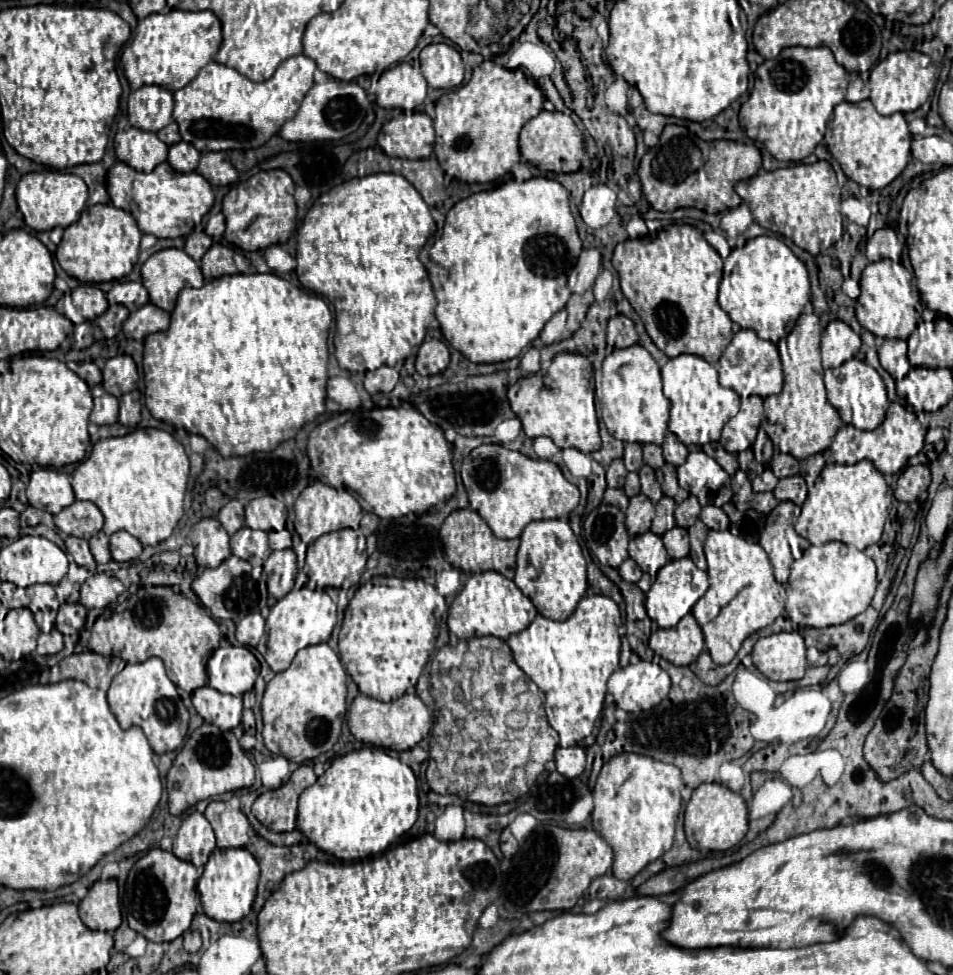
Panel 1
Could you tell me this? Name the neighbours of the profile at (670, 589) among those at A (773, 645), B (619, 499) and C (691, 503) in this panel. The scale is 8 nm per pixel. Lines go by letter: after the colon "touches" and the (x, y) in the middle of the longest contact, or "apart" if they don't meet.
A: apart
B: apart
C: apart

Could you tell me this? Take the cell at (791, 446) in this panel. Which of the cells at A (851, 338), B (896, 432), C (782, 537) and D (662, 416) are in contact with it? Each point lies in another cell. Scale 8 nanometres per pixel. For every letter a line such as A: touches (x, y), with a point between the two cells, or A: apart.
A: touches (819, 349)
B: touches (834, 436)
C: apart
D: apart

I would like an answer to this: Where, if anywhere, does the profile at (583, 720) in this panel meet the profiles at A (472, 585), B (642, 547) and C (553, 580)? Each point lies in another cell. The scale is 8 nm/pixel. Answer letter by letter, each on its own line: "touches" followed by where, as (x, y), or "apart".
A: touches (523, 628)
B: apart
C: touches (565, 618)

